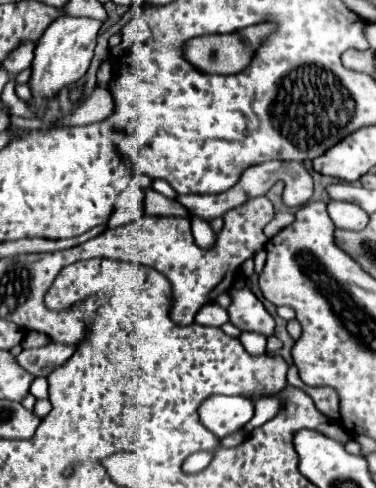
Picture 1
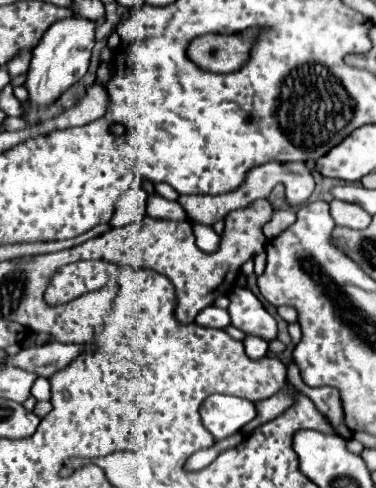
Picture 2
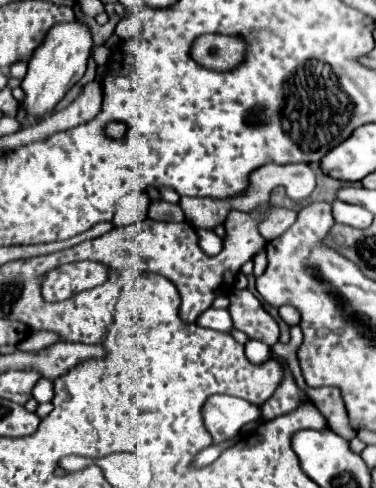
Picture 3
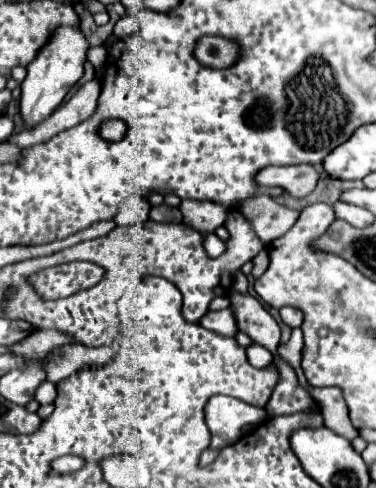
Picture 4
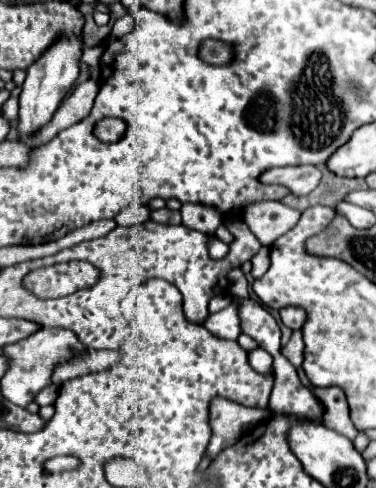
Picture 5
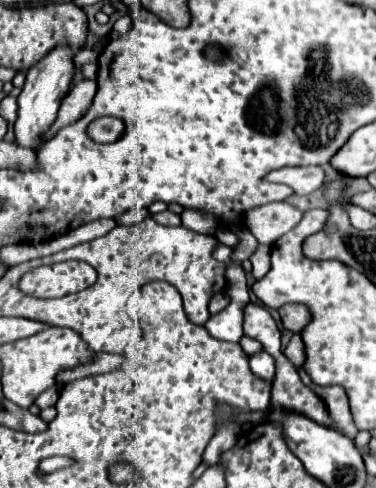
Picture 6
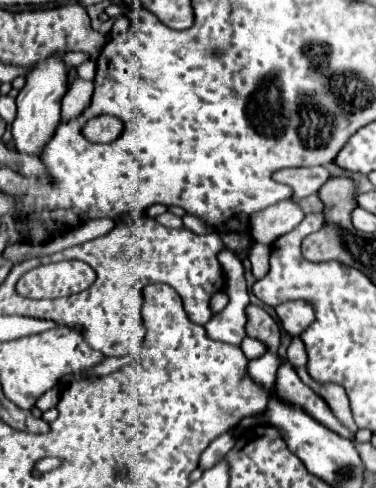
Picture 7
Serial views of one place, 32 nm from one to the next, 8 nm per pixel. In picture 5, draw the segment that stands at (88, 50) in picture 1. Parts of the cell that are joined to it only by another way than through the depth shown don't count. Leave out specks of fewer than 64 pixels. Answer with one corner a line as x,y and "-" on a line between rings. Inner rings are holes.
78,38
68,40
58,40
54,42
42,56
40,60
36,60
28,70
26,70
26,82
22,86
22,94
20,94
20,112
18,112
18,138
26,140
32,134
36,134
42,126
46,126
54,112
58,110
60,102
68,96
68,92
72,90
78,74
80,74
80,54
82,54
84,44

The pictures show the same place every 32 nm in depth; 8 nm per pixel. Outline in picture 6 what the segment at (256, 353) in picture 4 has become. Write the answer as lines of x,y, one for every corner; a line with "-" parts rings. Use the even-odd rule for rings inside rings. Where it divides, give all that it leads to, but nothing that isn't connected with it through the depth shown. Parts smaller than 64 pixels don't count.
260,352
256,356
250,358
250,370
256,378
264,378
266,382
274,380
274,370
276,370
276,362
268,352

